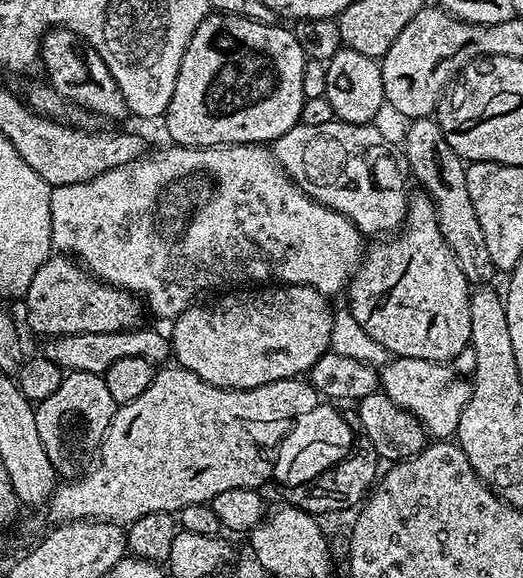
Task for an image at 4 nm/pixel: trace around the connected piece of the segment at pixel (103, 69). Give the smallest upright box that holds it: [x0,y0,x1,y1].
[40,28,129,120]

